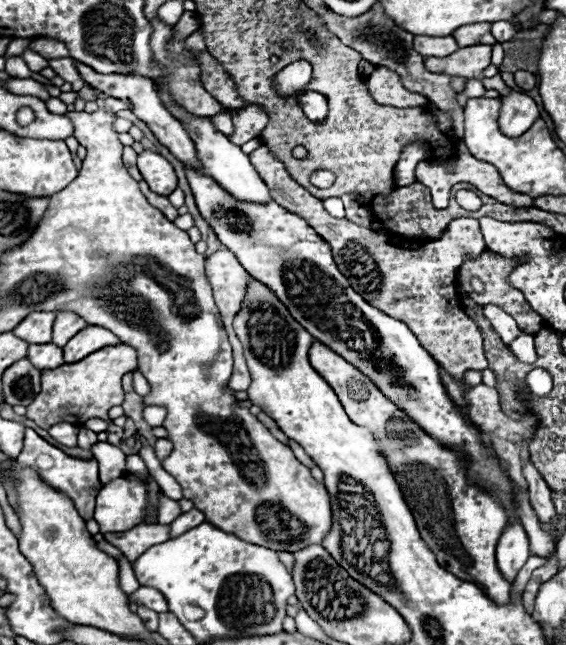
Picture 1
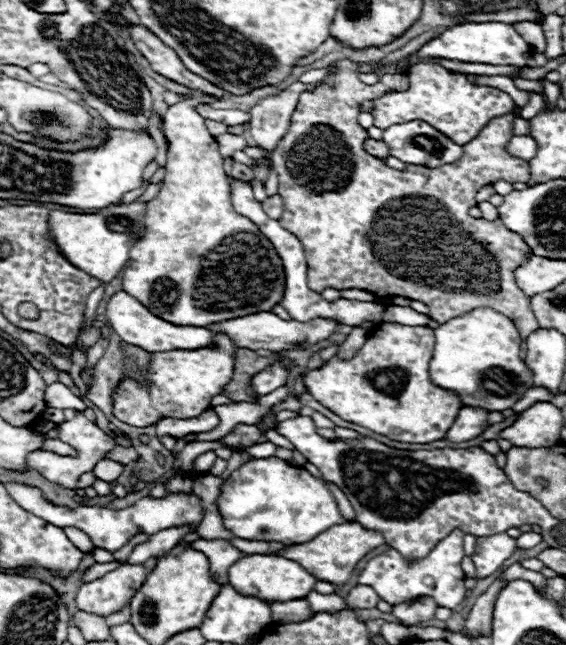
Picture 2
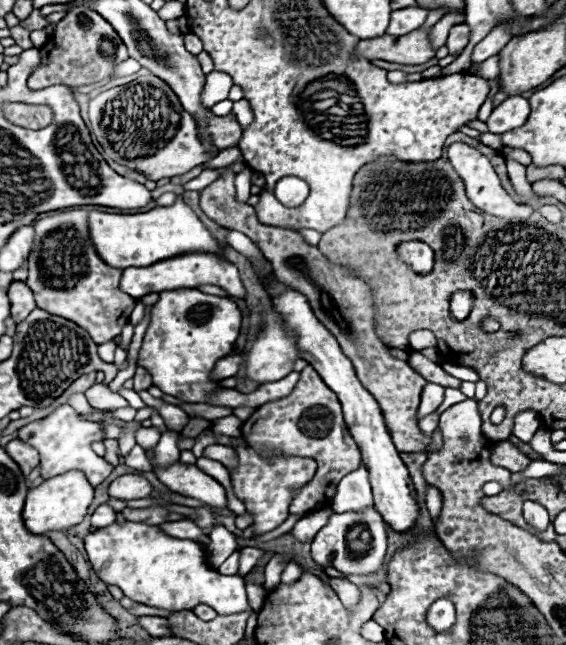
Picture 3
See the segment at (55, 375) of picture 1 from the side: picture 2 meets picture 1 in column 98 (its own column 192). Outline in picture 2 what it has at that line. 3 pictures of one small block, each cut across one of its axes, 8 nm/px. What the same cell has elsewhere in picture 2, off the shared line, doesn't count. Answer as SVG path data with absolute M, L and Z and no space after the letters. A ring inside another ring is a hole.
M214 334L214 346L198 350L174 350L150 354L152 376L146 386L138 386L132 380L120 384L114 394L114 416L130 426L150 426L160 418L196 418L210 408L210 398L220 394L234 374L238 346L228 334Z

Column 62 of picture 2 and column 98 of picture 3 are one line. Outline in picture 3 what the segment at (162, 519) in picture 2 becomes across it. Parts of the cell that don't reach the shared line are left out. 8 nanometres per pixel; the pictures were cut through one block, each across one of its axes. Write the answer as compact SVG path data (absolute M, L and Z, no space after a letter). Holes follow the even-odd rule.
M100 504L96 508L96 512L92 514L92 526L94 528L102 528L102 526L114 522L114 520L116 520L116 512L108 504Z

